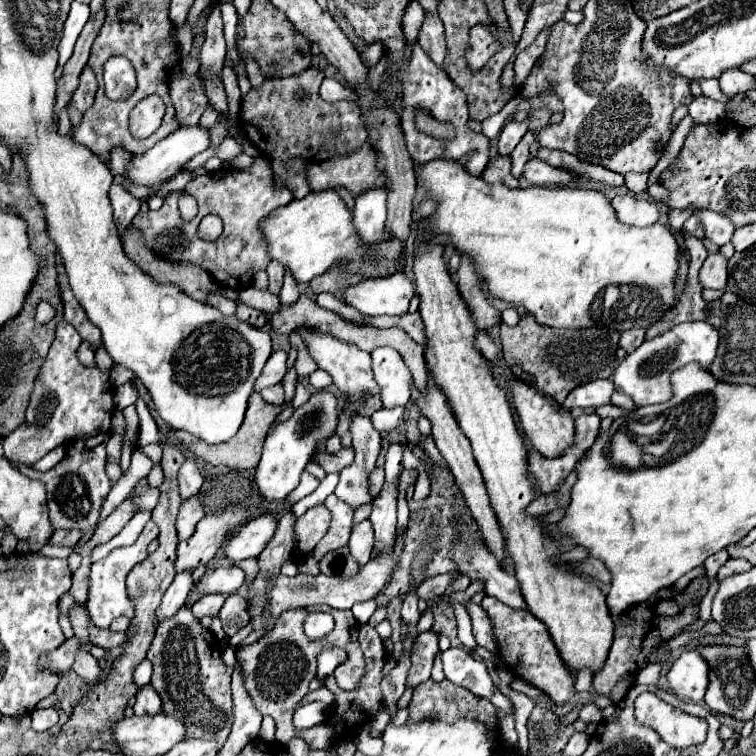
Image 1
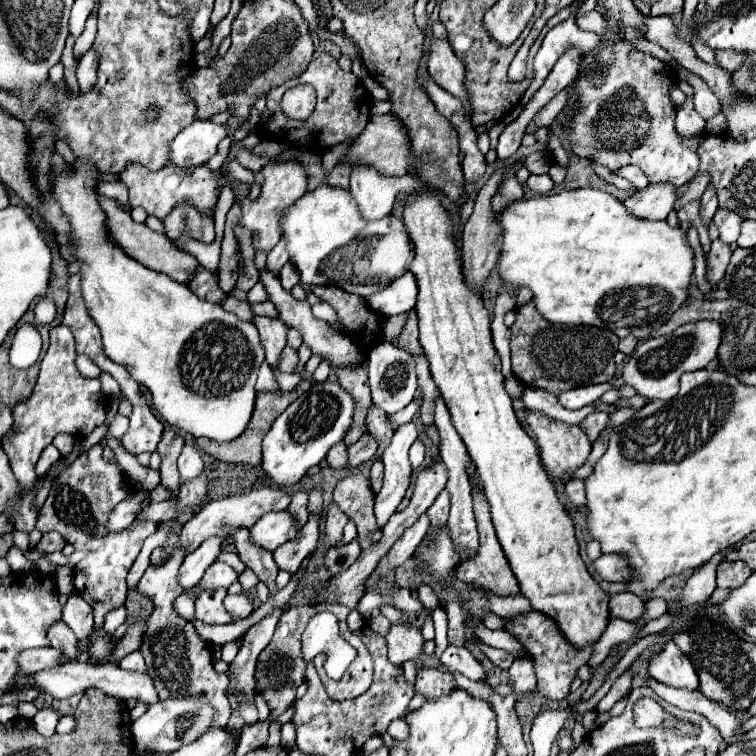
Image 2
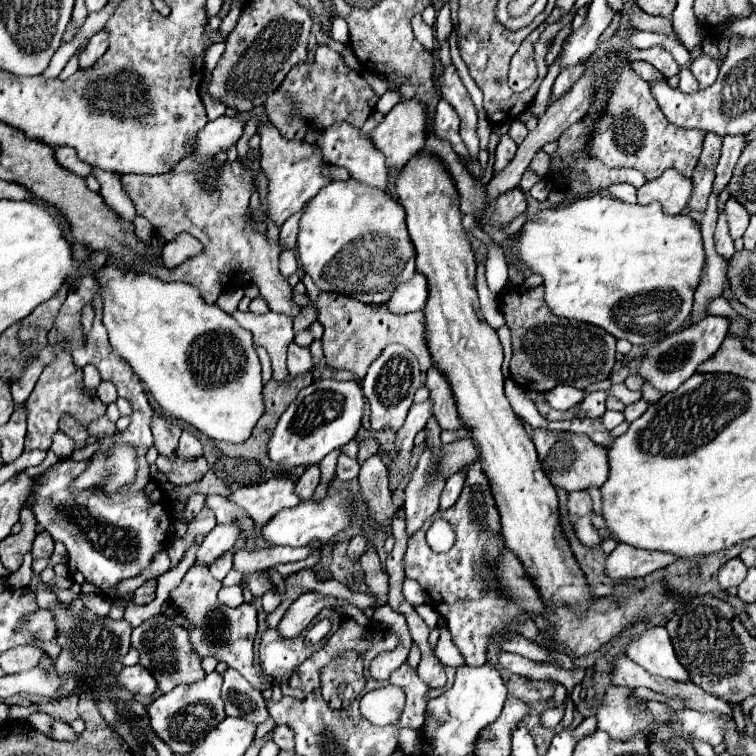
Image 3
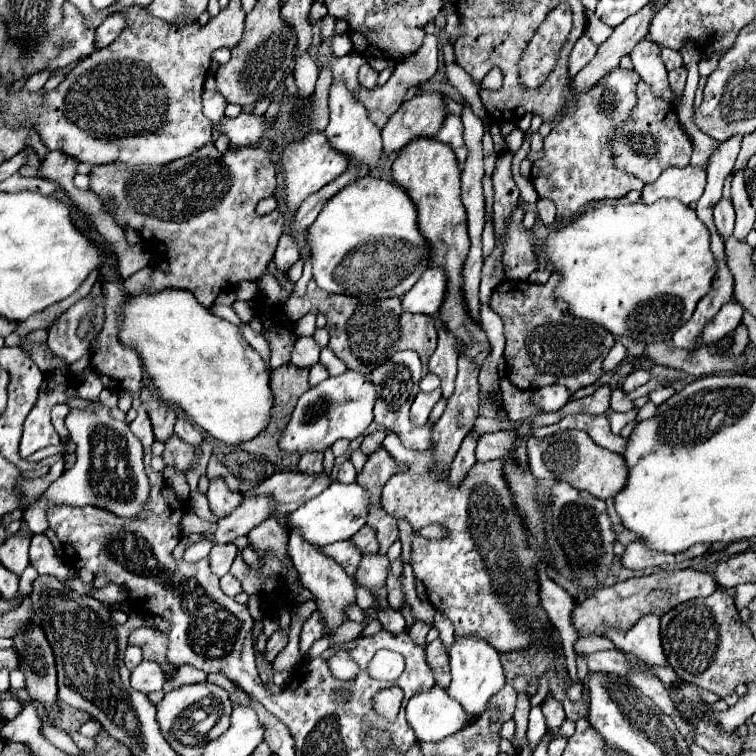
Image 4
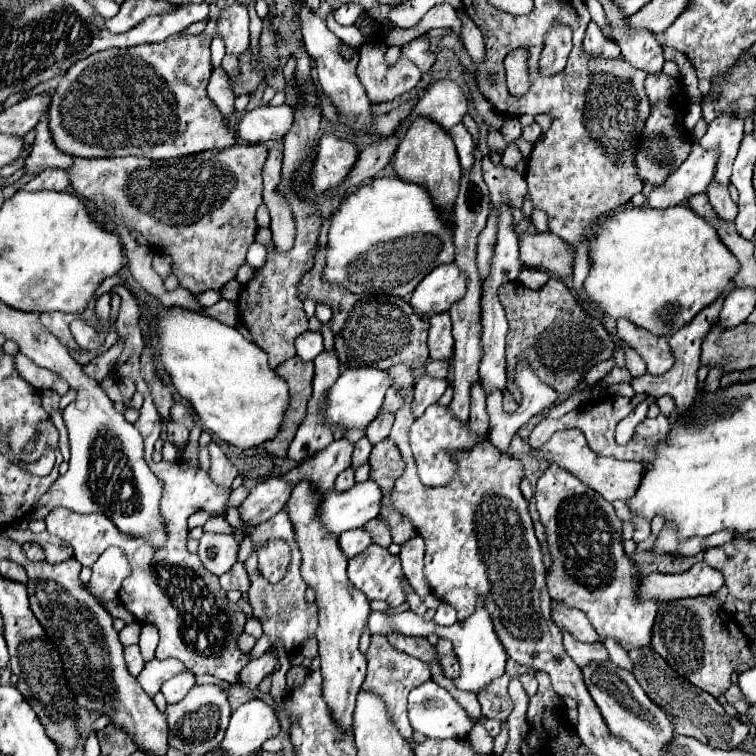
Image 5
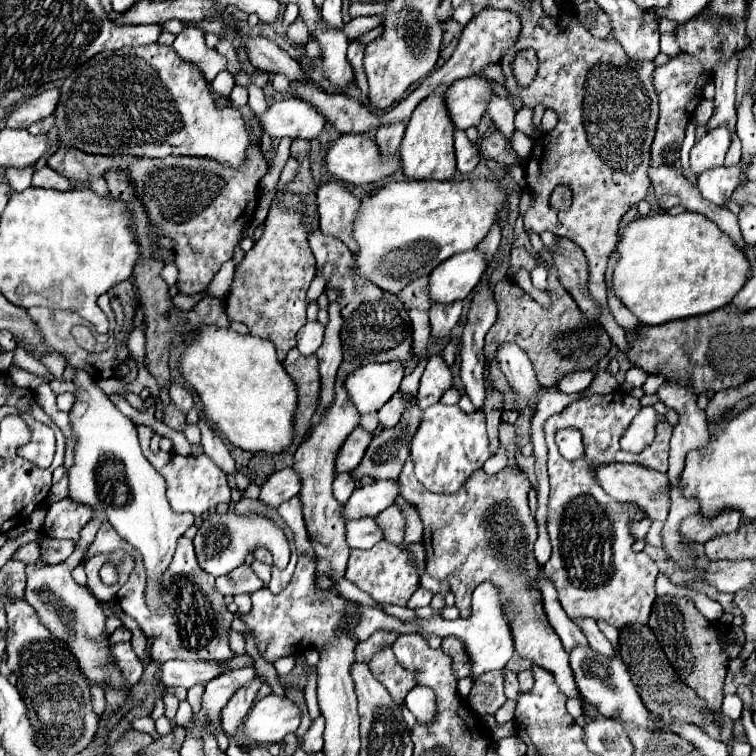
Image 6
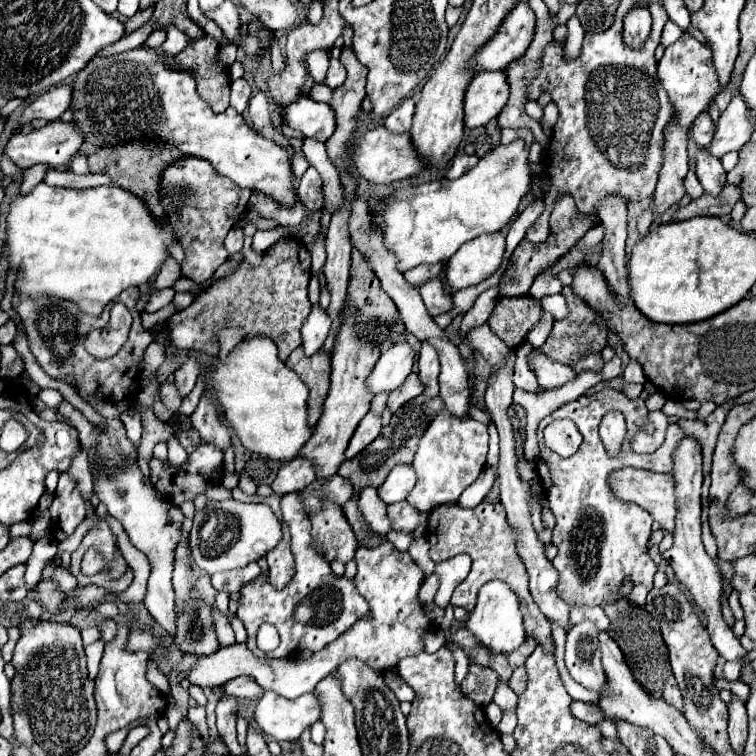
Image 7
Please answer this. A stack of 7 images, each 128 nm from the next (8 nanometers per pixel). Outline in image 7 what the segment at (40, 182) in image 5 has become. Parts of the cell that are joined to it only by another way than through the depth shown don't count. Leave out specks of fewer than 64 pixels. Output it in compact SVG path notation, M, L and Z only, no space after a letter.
M50 168L44 176L44 182L50 186L62 186L62 188L94 188L94 186L108 186L110 180L104 174L88 174L88 176L78 176L70 170L54 170Z

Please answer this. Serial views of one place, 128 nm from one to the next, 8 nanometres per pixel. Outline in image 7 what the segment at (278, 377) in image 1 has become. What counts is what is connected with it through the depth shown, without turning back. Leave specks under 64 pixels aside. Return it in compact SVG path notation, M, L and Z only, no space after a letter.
M314 306L306 322L302 324L302 348L306 356L312 356L322 348L330 332L330 324L332 320L328 318L328 314L320 306Z

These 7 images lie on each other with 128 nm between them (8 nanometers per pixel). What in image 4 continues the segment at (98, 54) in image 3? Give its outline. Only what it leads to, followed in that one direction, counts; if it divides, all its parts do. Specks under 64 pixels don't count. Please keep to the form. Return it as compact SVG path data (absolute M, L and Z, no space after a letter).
M120 12L108 16L98 28L96 28L96 48L104 48L116 40L120 30L124 28L124 16Z

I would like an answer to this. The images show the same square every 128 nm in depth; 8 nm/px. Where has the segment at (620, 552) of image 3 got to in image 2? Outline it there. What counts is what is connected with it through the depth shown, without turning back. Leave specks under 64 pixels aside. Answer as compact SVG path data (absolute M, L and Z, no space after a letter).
M616 554L600 556L598 560L594 560L594 568L608 582L626 582L628 576L632 576L626 558L616 556Z

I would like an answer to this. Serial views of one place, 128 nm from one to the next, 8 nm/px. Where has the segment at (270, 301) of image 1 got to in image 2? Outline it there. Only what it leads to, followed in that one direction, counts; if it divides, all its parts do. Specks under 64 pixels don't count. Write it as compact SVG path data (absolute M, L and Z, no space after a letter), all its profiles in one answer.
M258 282L250 292L248 292L248 298L246 298L250 304L258 304L258 302L266 302L268 300L268 292L266 288Z

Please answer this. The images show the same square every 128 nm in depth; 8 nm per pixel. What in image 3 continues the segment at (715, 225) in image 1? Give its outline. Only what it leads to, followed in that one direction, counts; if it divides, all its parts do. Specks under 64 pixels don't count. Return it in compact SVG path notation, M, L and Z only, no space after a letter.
M730 198L730 200L726 202L724 214L728 216L730 236L732 236L734 240L736 240L736 238L742 238L744 230L748 228L748 220L750 220L750 214L746 212L746 208L742 208L734 198Z

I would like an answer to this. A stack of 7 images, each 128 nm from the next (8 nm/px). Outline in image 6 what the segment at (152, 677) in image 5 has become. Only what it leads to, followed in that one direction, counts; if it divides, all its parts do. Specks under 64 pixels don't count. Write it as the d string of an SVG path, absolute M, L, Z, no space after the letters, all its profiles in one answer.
M248 654L234 656L226 664L214 664L214 662L184 662L184 660L168 660L160 664L156 672L156 682L164 686L184 686L192 688L194 684L208 684L214 676L220 676L228 670L242 668L246 664L254 664Z

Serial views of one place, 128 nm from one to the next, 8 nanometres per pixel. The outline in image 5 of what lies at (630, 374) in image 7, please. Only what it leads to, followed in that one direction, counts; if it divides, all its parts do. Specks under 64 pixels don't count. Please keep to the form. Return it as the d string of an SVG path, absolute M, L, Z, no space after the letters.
M720 296L718 300L714 300L708 308L704 308L704 312L698 312L698 316L686 324L684 328L680 328L672 338L670 338L670 348L676 356L676 364L662 376L653 376L650 373L646 373L640 378L634 378L632 380L632 388L636 394L650 394L654 398L662 396L662 394L670 394L676 402L676 412L684 412L686 408L692 406L694 398L696 398L696 370L700 366L700 346L702 346L702 340L706 336L706 332L712 328L712 324L718 322L718 312L722 308L722 302L724 302L726 296Z

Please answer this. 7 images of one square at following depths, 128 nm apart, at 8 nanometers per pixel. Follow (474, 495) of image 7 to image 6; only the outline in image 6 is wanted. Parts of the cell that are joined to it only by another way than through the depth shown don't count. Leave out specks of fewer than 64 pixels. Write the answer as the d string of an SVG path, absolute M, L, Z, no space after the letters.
M500 446L500 448L496 450L496 454L484 464L484 470L486 470L488 474L496 474L496 472L500 472L502 468L506 468L506 464L508 464L508 454L504 452L504 446Z

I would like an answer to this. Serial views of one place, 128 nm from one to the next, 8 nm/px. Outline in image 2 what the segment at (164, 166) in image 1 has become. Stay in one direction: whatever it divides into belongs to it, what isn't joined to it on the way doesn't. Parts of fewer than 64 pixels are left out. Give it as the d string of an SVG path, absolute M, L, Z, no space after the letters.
M196 120L172 140L168 152L168 164L180 168L202 166L214 156L216 146L222 138L226 138L224 124L214 124L210 120Z

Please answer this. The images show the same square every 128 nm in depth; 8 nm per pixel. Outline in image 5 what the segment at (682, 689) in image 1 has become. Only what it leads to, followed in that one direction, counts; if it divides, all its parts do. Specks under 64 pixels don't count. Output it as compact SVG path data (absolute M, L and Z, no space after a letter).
M550 464L544 476L538 480L534 498L540 512L540 520L546 528L548 550L552 554L552 568L548 572L550 596L554 600L564 602L566 606L582 610L600 638L614 638L624 650L650 646L652 626L656 618L656 602L638 600L640 578L636 576L636 566L630 562L630 558L626 558L622 550L622 522L618 520L614 506L556 464Z

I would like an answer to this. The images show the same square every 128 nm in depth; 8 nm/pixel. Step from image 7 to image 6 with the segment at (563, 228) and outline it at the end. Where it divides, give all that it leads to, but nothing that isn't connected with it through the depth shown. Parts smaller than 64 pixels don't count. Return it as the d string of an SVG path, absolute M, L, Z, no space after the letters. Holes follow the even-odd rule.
M560 186L560 188L556 188L554 192L552 192L552 208L556 208L556 210L564 210L564 208L568 208L568 204L570 204L570 194L568 194L568 188L564 188L564 186ZM512 248L512 254L510 254L510 268L508 268L508 276L512 278L512 272L516 272L518 268L526 268L528 272L532 268L536 268L538 262L524 250L524 248Z

